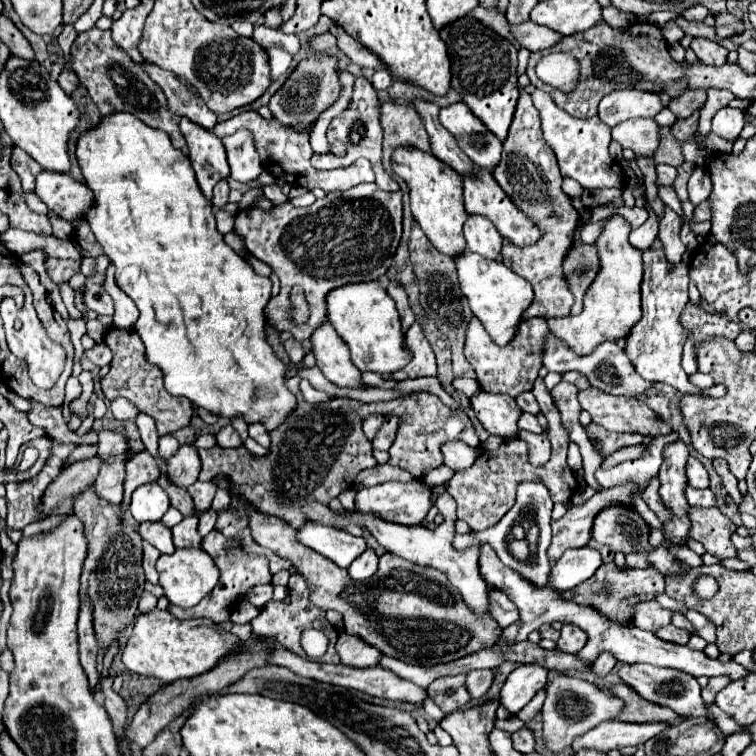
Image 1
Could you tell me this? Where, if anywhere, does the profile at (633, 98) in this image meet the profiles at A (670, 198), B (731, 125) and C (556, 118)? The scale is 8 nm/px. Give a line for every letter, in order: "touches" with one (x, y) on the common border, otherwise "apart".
A: apart
B: apart
C: touches (604, 122)

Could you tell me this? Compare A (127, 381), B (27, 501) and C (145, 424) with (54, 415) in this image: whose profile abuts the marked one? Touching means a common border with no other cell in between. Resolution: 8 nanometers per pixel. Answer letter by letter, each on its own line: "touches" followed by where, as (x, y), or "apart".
A: apart
B: touches (63, 444)
C: apart

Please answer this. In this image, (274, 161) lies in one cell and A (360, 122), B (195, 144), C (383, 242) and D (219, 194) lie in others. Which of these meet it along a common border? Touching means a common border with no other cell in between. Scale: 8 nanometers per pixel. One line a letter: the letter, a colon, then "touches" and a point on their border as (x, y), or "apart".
A: touches (311, 163)
B: touches (215, 135)
C: touches (344, 190)
D: apart

